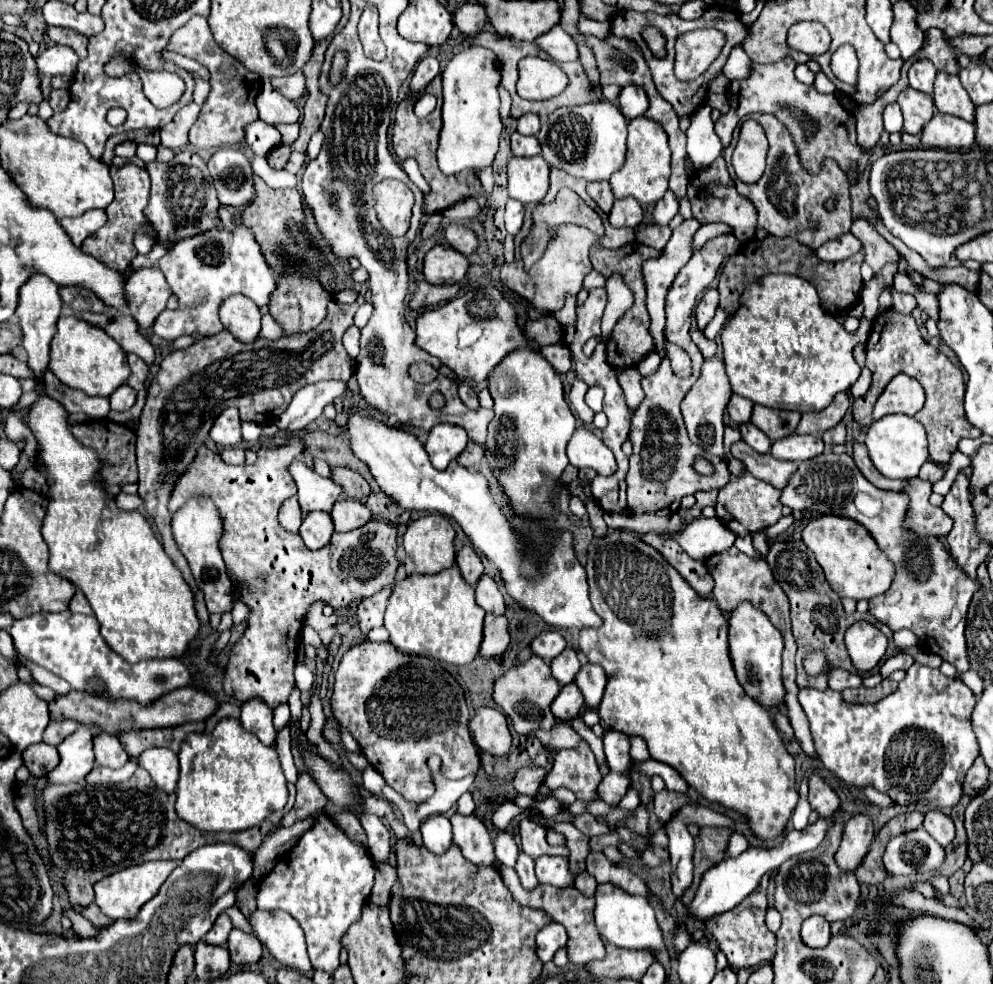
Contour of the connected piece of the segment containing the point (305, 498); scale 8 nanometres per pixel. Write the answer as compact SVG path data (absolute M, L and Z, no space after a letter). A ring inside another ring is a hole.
M294 460L288 470L298 486L298 500L304 514L312 510L330 512L332 504L342 496L342 486L330 478L318 476L302 460Z

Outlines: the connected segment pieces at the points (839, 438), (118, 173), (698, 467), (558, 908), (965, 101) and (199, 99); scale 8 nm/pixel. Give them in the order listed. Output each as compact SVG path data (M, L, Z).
M840 422L832 430L824 432L822 438L824 438L824 444L828 444L828 446L832 446L832 444L844 444L846 442L846 426Z
M138 164L110 166L110 176L114 180L116 196L114 196L112 204L108 204L108 208L106 208L108 222L98 230L98 234L92 234L88 240L84 240L82 248L84 248L84 252L92 252L92 256L96 256L98 260L104 260L104 264L108 264L110 268L126 270L130 266L132 258L138 254L138 252L134 252L134 246L132 246L134 230L144 226L146 230L152 232L152 228L144 216L144 208L148 204L148 192L150 192L150 176L148 176L148 170Z
M696 456L696 460L694 460L694 470L696 470L698 474L702 474L702 476L712 476L712 474L714 474L712 462L710 462L708 458L704 458L704 456Z
M500 866L500 876L518 904L530 906L530 908L544 908L552 916L552 920L560 922L566 928L566 932L568 932L568 958L572 964L584 966L592 960L604 958L604 942L602 942L602 938L596 930L596 924L594 924L594 898L580 894L576 888L554 888L548 884L538 884L534 890L524 890L520 886L520 882L516 880L514 868L506 868L506 866Z
M938 72L934 82L934 104L942 114L960 116L968 122L974 122L974 110L976 106L968 98L968 92L964 92L964 86L956 74Z
M194 74L194 78L196 78L196 88L194 88L194 102L196 102L198 106L202 106L202 104L206 102L206 96L208 96L208 92L210 92L210 84L208 84L208 82L204 82L204 80L200 80L196 74Z

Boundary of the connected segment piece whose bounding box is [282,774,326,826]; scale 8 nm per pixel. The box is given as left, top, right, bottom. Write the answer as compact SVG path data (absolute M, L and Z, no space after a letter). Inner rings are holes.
M300 774L298 782L296 782L296 790L298 790L296 804L284 816L284 820L282 820L284 826L290 826L296 820L302 820L312 812L320 812L326 806L326 796L320 792L320 786L308 774Z

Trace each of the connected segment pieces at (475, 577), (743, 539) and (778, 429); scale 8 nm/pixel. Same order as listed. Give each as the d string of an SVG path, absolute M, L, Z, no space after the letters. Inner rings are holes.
M464 546L458 554L456 554L456 564L464 576L464 580L472 586L476 586L476 582L480 580L480 576L484 574L484 566L480 556L474 552L472 546Z
M740 536L736 538L736 544L734 544L738 550L742 550L744 554L752 556L752 558L760 558L760 554L756 552L756 548L752 546L752 536Z
M754 406L752 424L756 424L772 442L792 434L800 422L798 412L776 412L774 408L760 408Z

